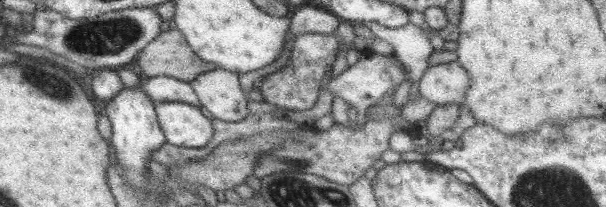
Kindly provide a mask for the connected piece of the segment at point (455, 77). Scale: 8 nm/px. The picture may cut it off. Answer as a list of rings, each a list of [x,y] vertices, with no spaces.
[[[456,61],[428,67],[414,88],[435,106],[461,104],[470,86],[468,73]]]

